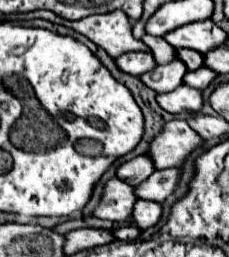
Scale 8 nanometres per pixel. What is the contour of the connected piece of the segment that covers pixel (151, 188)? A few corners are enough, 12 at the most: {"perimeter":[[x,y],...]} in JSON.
{"perimeter":[[179,169],[155,171],[137,185],[139,199],[163,203],[177,191]]}

